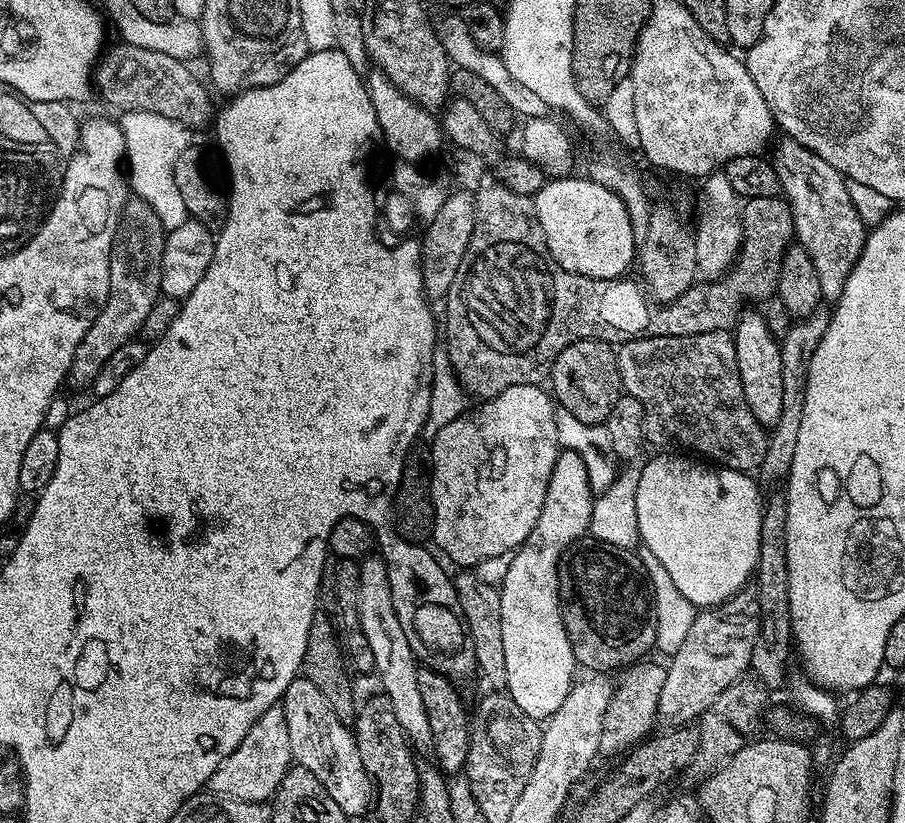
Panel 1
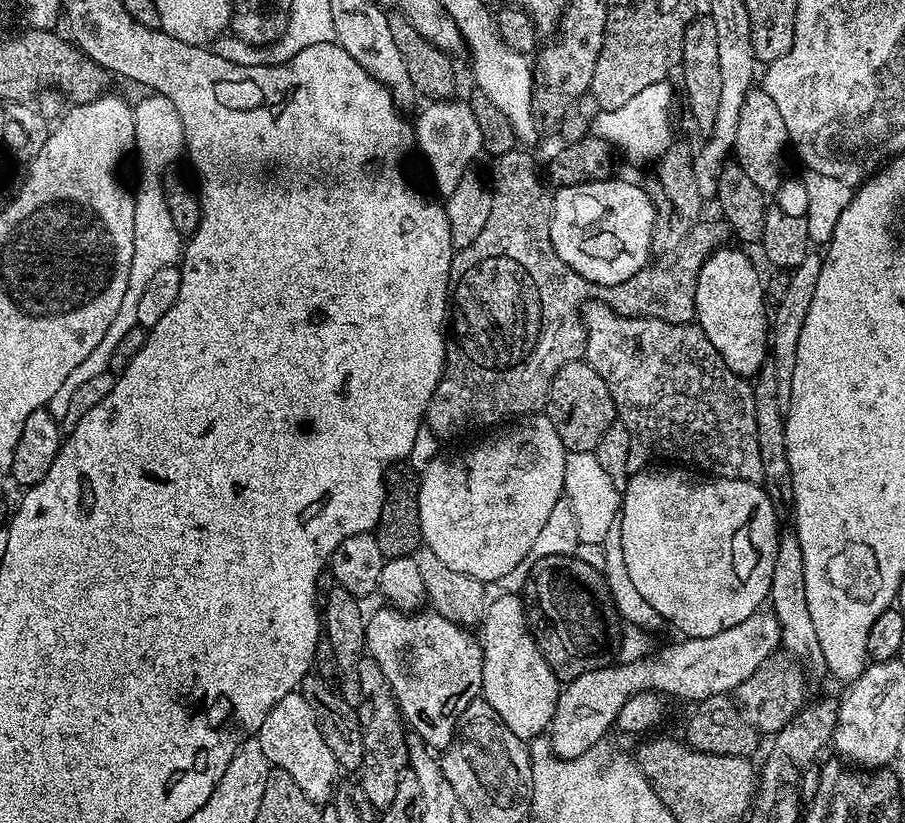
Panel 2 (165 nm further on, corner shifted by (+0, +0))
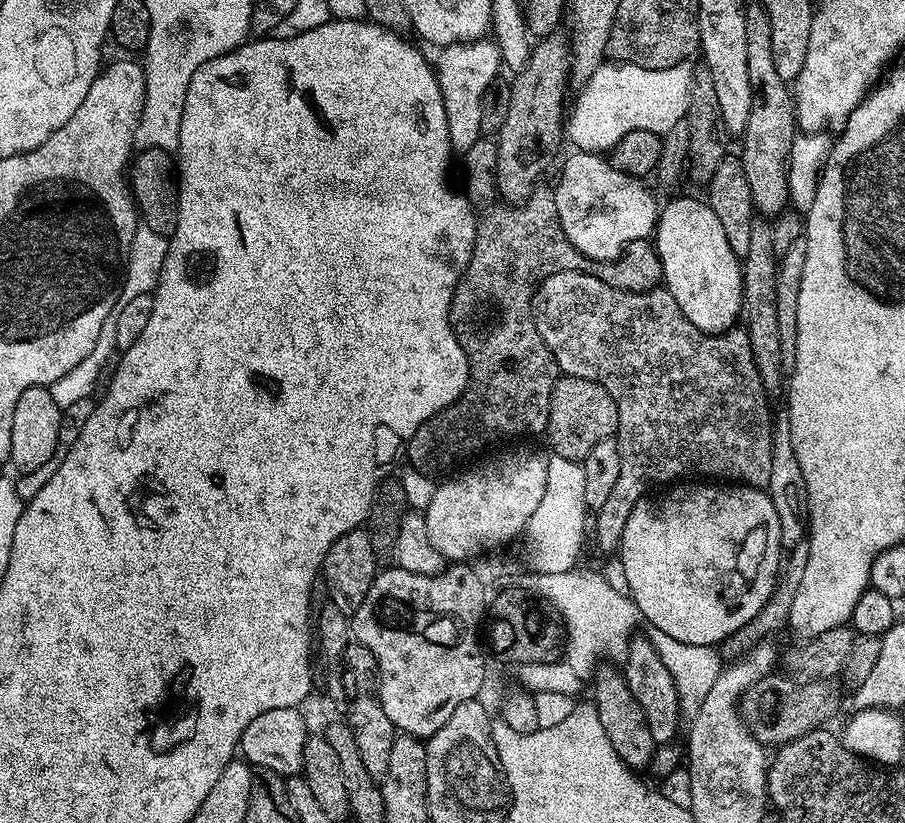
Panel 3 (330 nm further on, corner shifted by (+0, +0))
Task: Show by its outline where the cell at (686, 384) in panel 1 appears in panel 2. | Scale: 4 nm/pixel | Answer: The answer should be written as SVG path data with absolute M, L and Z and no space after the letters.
M603 302L585 303L582 312L585 317L592 316L592 321L586 324L583 359L602 374L602 382L606 382L610 390L619 423L624 424L630 434L629 473L645 471L651 460L681 460L684 464L697 464L704 471L701 473L716 478L745 480L751 484L763 481L758 422L754 422L754 398L749 381L736 376L734 370L726 366L722 354L714 350L699 324L677 324L662 320L656 314L621 316Z

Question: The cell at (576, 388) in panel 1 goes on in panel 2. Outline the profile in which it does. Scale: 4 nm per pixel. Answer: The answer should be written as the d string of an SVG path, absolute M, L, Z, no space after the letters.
M583 358L570 361L558 370L552 380L550 400L546 414L568 452L593 451L602 434L606 434L609 426L618 420L610 390L606 382L602 382L602 374L598 374L598 370Z

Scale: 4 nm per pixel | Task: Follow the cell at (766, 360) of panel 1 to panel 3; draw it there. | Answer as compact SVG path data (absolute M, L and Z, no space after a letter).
M680 196L659 209L654 247L660 257L663 287L678 302L682 314L703 332L727 332L741 319L744 307L741 257L730 250L718 214L703 199Z

